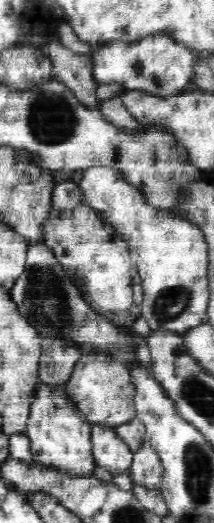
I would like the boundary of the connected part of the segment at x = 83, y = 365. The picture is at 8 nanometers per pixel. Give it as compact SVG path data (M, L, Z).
M84 351L75 362L63 388L65 399L81 417L92 425L115 427L135 417L135 386L130 367L104 353Z

